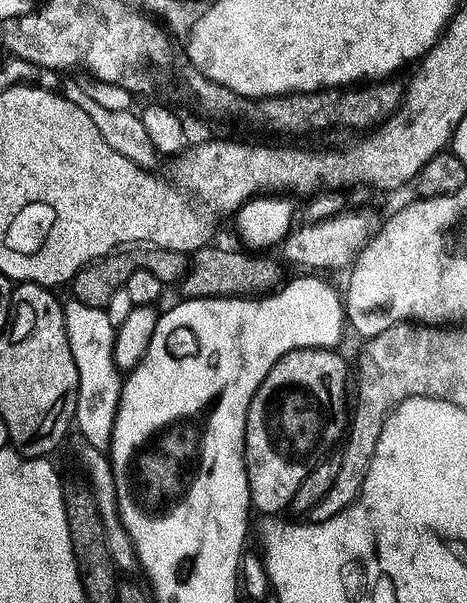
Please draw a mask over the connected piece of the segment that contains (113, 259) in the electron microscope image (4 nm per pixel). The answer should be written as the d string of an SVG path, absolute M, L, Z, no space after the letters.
M133 244L125 246L92 264L81 268L75 280L70 285L71 295L86 306L107 309L110 306L110 298L114 294L125 291L127 283L138 271L150 271L155 278L165 286L179 285L188 273L189 257L182 252L174 250L162 250L152 244Z

